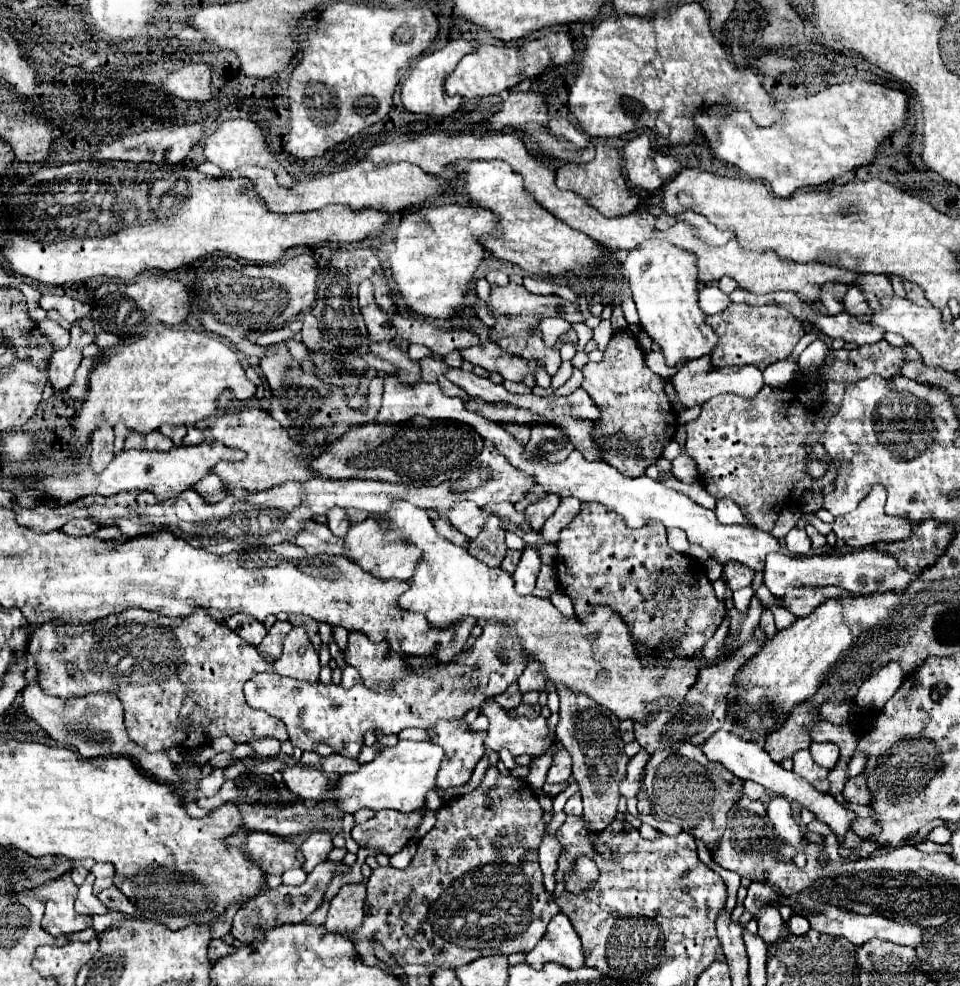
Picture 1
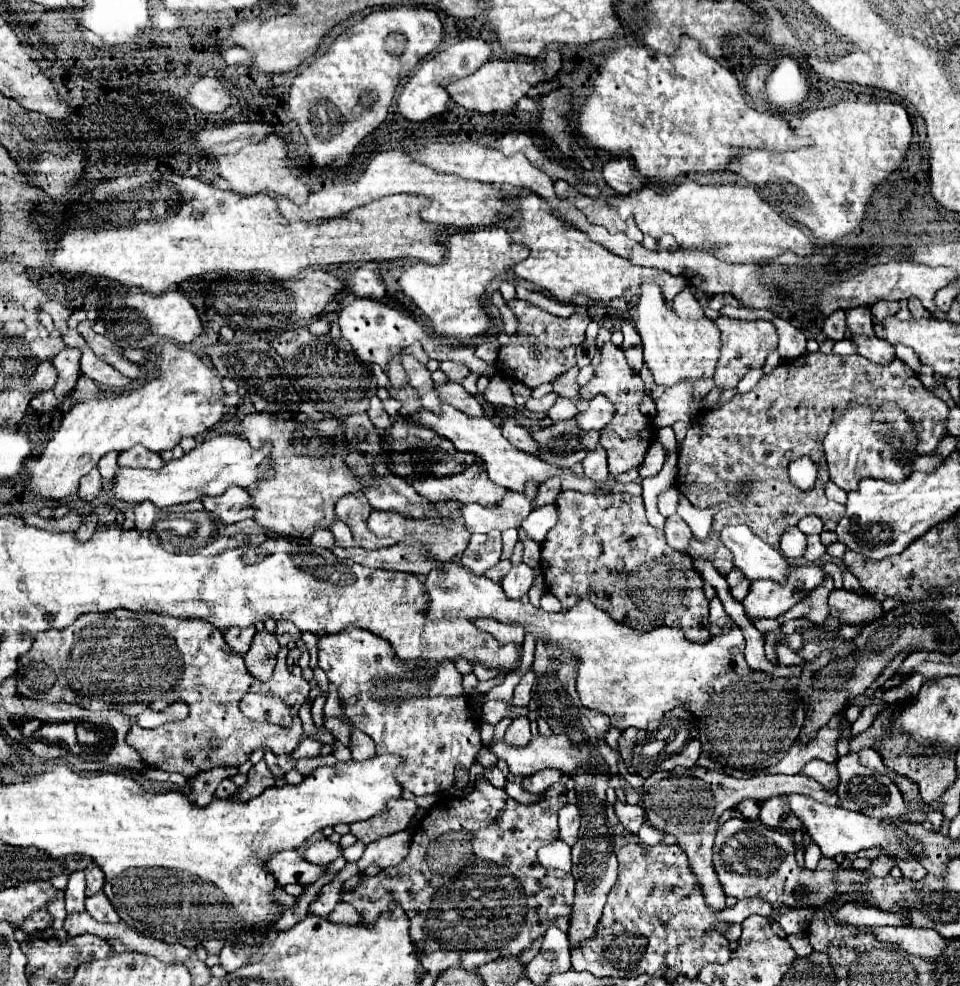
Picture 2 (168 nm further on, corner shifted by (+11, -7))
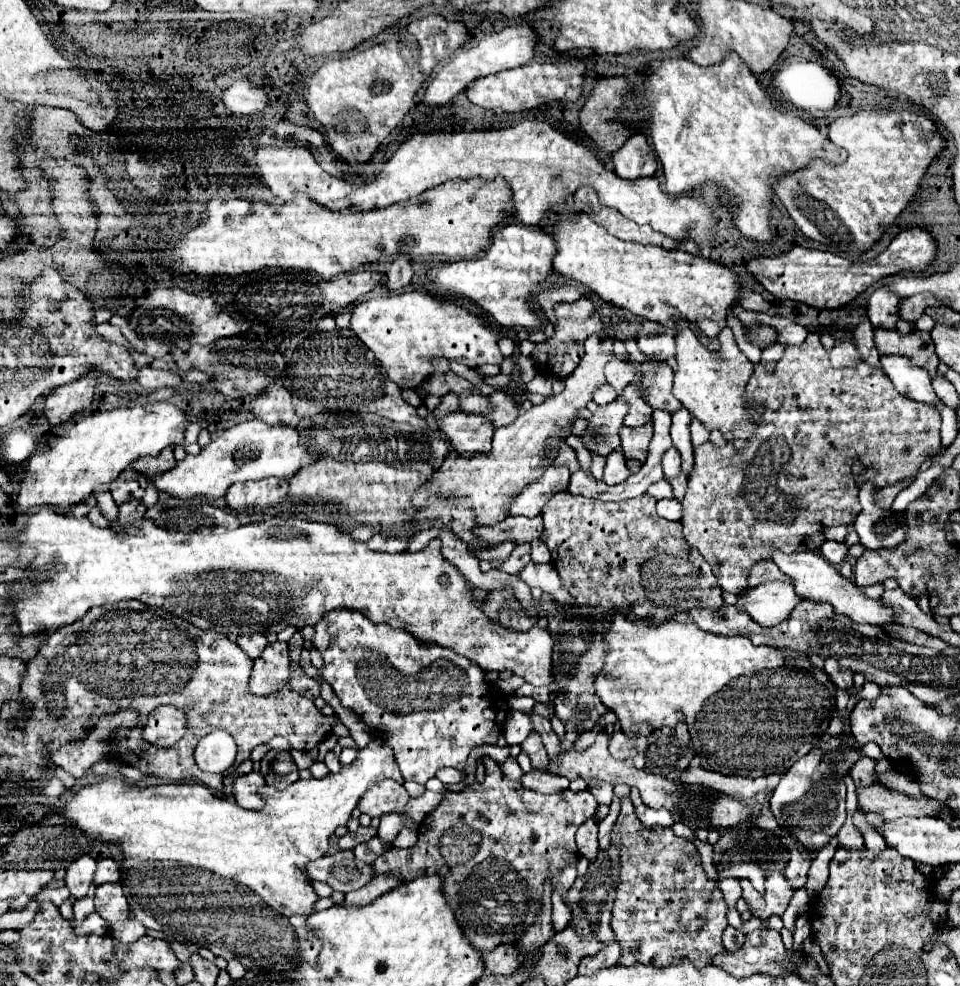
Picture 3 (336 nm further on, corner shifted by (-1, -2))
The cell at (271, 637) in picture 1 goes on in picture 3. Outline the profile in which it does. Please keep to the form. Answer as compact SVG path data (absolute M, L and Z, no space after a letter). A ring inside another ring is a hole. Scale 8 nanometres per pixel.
M275 641L265 647L259 659L255 659L255 667L249 679L251 693L269 695L281 689L289 679L289 649L287 643Z

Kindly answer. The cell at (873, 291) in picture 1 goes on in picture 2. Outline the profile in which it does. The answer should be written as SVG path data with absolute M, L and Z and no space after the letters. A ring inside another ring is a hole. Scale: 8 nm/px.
M877 302L869 308L871 308L871 314L873 314L873 322L881 322L883 318L899 312L899 302Z

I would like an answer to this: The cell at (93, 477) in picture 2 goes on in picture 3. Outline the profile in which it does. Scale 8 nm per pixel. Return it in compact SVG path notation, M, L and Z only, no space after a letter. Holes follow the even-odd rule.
M99 489L99 491L95 491L95 493L93 493L93 497L97 499L97 507L99 507L99 511L105 515L105 519L113 521L113 519L117 517L119 507L117 507L117 503L113 501L111 493L109 493L107 489Z

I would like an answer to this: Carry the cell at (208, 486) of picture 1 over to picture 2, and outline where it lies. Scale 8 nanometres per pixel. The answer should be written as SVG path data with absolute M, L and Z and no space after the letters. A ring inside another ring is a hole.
M229 486L221 496L205 498L203 506L205 510L221 518L225 524L235 524L245 518L253 518L255 514L251 494L247 492L247 488L241 488L241 486Z

